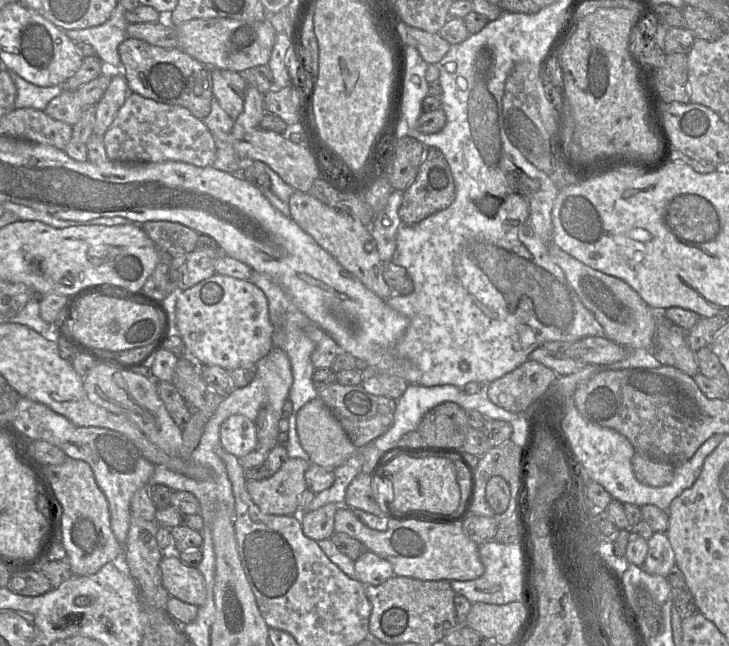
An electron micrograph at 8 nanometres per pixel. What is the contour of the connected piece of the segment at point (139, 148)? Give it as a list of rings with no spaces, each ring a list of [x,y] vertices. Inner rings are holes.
[[[129,92],[109,129],[103,135],[103,141],[108,158],[122,163],[177,161],[204,168],[211,166],[216,156],[214,137],[203,120],[194,117],[184,107],[157,102],[135,92]]]

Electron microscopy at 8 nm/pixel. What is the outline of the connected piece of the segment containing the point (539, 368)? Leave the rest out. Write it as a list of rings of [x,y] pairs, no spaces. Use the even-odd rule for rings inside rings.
[[[528,359],[486,385],[486,396],[493,404],[509,412],[525,413],[531,403],[546,393],[558,377],[552,369]]]

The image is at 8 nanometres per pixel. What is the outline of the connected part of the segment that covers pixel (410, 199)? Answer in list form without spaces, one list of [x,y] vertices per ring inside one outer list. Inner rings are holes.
[[[435,147],[427,148],[425,159],[413,183],[403,192],[398,214],[402,224],[414,225],[428,216],[449,207],[456,197],[450,166],[444,154]]]

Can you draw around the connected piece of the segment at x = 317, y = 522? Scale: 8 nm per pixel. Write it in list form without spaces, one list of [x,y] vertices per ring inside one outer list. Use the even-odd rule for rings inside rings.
[[[329,503],[314,511],[300,515],[302,532],[315,541],[330,539],[334,531],[334,516],[339,505]]]

